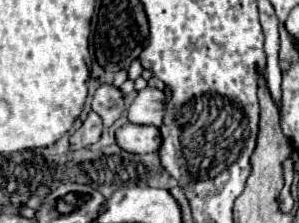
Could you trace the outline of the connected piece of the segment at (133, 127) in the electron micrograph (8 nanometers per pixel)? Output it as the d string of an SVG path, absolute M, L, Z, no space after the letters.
M125 124L117 130L117 144L125 152L133 154L149 154L159 150L163 138L155 126L139 126L139 124Z

